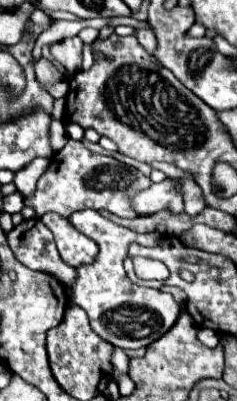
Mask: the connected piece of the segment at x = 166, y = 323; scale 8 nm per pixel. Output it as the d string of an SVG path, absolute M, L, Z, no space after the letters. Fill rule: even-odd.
M91 209L77 211L69 219L81 233L91 237L99 245L99 253L97 253L95 263L85 265L85 267L77 267L77 279L69 287L73 293L71 301L87 313L91 329L103 341L111 343L113 347L121 347L121 349L149 347L155 339L163 337L175 325L183 307L179 303L175 303L175 299L169 293L161 293L155 289L133 285L127 279L127 273L123 269L123 261L127 257L129 243L155 247L165 236L157 231L139 234L131 229L119 227Z

